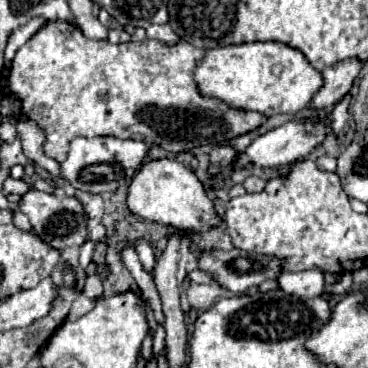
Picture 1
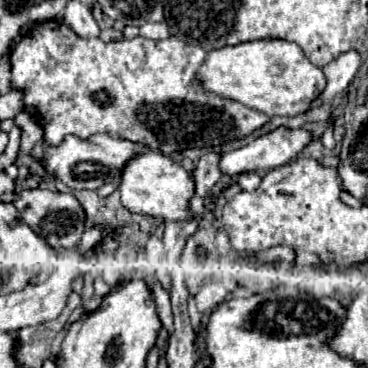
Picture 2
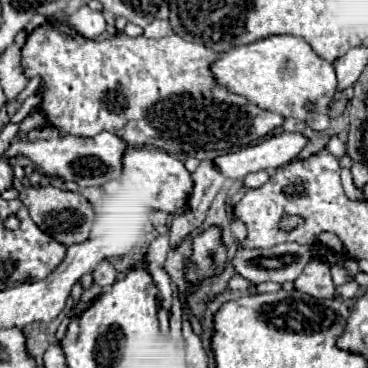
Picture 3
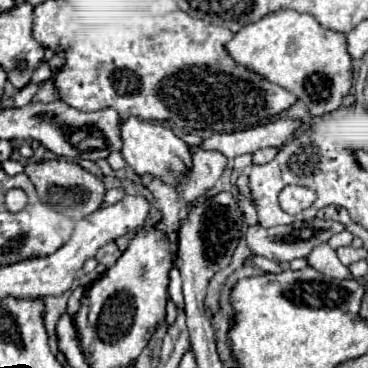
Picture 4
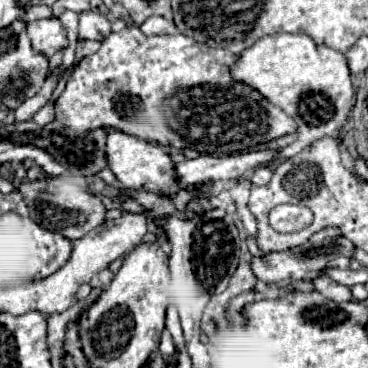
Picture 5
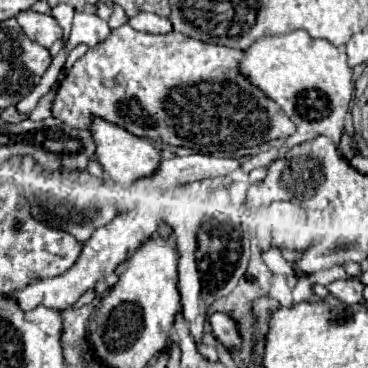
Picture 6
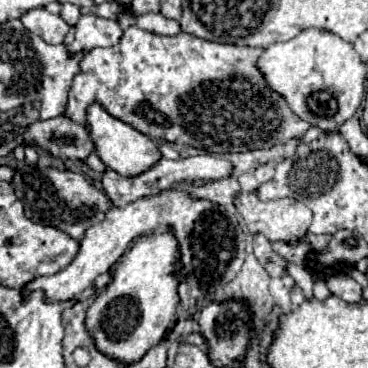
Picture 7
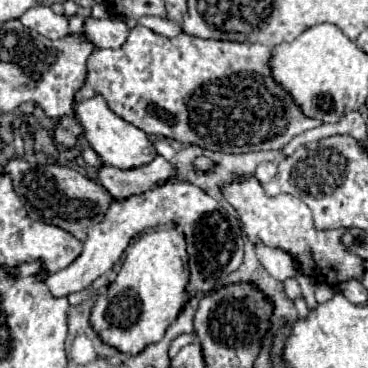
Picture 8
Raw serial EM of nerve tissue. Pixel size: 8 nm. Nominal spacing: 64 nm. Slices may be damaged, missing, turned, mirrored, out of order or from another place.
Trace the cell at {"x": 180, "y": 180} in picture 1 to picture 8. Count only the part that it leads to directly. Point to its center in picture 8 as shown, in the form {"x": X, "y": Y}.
{"x": 119, "y": 143}

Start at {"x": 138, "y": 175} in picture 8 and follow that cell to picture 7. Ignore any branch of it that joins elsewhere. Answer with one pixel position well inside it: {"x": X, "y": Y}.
{"x": 165, "y": 174}

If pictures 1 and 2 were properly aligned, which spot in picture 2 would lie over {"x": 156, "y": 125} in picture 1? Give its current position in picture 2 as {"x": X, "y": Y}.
{"x": 150, "y": 125}

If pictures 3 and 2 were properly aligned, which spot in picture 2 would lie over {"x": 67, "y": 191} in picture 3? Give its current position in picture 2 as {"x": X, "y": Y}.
{"x": 61, "y": 191}

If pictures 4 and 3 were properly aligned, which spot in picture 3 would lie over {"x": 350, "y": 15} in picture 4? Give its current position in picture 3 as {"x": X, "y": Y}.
{"x": 345, "y": 37}

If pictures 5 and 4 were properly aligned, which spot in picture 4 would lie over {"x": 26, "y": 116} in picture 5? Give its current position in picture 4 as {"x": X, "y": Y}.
{"x": 31, "y": 94}

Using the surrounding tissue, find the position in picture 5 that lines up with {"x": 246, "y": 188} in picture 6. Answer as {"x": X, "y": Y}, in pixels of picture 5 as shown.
{"x": 252, "y": 188}

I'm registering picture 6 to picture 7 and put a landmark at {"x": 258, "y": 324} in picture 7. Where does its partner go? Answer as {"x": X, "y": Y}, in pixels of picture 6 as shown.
{"x": 264, "y": 325}

